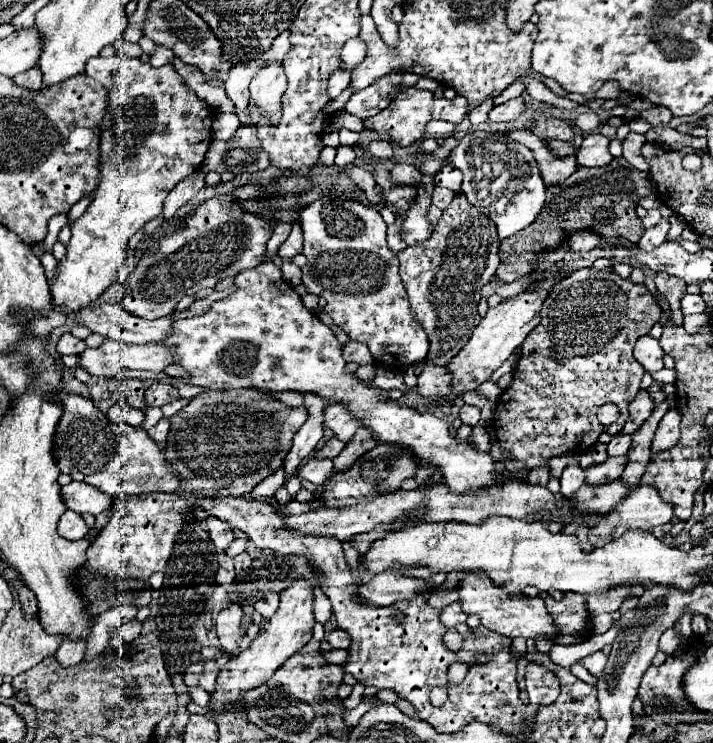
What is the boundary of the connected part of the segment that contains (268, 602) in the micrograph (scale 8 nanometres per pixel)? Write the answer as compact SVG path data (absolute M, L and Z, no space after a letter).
M274 592L267 593L262 600L258 600L254 604L254 610L264 618L268 620L270 614L274 614L279 606L279 595Z

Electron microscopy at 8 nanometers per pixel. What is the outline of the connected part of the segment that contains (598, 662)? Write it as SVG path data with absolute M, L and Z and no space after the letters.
M598 650L598 652L590 654L588 658L582 658L582 660L580 660L580 664L584 664L584 668L586 668L592 676L600 678L600 676L602 676L602 672L604 672L606 660L608 660L608 656L606 656L602 650Z

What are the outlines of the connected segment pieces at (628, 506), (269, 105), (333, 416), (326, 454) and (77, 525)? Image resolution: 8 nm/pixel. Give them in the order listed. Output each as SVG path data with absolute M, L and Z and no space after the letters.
M636 486L616 508L612 508L606 516L598 518L594 524L588 526L588 536L590 538L596 538L596 542L600 546L604 546L610 540L620 538L628 530L652 530L656 526L662 526L662 524L670 522L672 518L674 518L674 508L670 504L666 504L664 500L660 500L660 494L656 492L656 488Z
M282 64L264 66L250 82L252 104L264 116L270 116L276 122L280 120L280 100L284 88L286 88L286 74L282 70Z
M334 404L324 408L324 424L344 444L348 444L352 440L354 432L360 426L360 424L356 424L356 420L352 420L352 416L348 416L348 412L344 412L344 408L334 408Z
M330 438L314 456L316 456L316 458L330 458L330 460L332 460L332 458L338 456L342 450L344 450L344 444L338 442L336 438Z
M66 510L58 520L58 534L68 540L80 540L88 534L88 530L90 528L84 524L82 516L72 510Z

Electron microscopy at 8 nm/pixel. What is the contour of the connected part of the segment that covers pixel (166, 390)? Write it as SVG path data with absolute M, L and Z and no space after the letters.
M154 382L146 394L146 406L164 406L164 404L170 404L174 400L178 400L178 388L170 386L170 384L164 384L164 382Z

